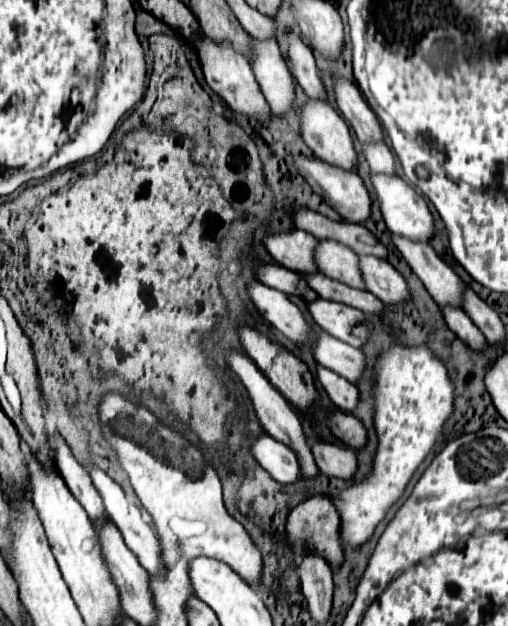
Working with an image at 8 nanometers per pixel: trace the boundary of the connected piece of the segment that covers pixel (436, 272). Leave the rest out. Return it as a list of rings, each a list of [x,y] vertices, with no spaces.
[[[391,233],[393,245],[401,251],[405,261],[409,263],[411,271],[423,281],[429,295],[439,305],[459,305],[461,307],[461,293],[463,285],[455,271],[435,253],[435,249],[429,243],[423,241],[411,241],[401,239],[403,235]]]

